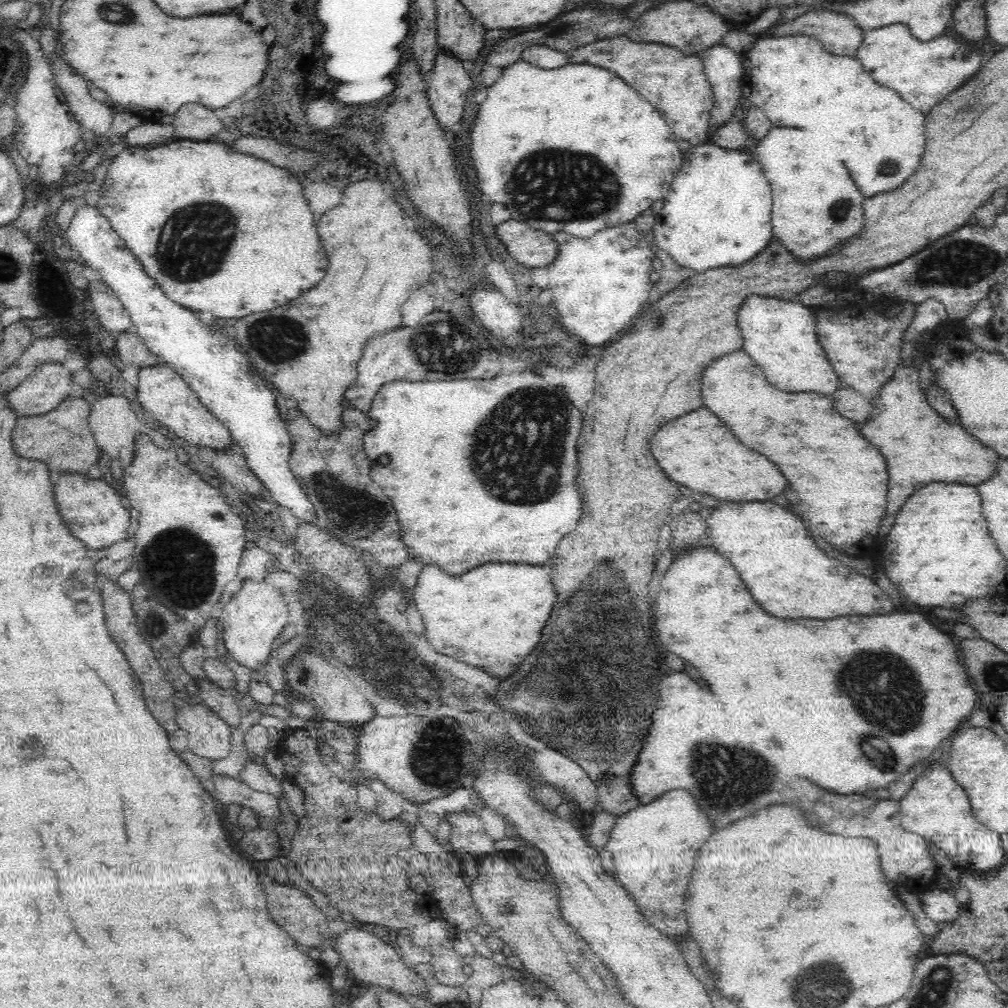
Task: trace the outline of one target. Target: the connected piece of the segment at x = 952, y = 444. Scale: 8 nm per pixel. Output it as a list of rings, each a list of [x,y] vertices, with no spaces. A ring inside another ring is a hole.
[[[913,357],[910,361],[901,359],[896,364],[892,380],[888,380],[880,388],[878,404],[873,406],[874,412],[870,420],[860,430],[860,434],[868,442],[872,442],[888,462],[890,492],[886,514],[898,512],[910,494],[930,482],[964,482],[976,486],[996,474],[998,454],[994,454],[992,448],[982,446],[980,442],[976,442],[976,438],[962,430],[962,426],[950,424],[948,420],[936,416],[936,412],[932,412],[926,402],[926,394],[920,388],[919,363],[920,358]],[[944,430],[954,434],[938,434]]]

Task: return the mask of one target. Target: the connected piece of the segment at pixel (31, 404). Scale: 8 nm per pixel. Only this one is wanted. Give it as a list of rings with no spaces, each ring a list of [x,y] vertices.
[[[44,362],[8,394],[8,404],[22,416],[44,414],[70,396],[72,380],[62,363]]]

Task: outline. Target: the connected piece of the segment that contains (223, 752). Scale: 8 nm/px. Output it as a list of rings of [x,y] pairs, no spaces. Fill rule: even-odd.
[[[203,703],[178,710],[176,722],[186,731],[189,750],[211,761],[228,756],[232,728]]]

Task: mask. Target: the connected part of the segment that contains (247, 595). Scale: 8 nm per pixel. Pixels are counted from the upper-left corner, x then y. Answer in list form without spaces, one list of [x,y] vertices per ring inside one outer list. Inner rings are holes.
[[[266,578],[262,582],[243,580],[241,587],[222,605],[222,614],[218,620],[223,624],[223,638],[228,650],[227,657],[234,658],[242,666],[251,671],[262,669],[266,660],[274,651],[272,641],[283,632],[289,624],[288,606],[282,591],[268,583]]]

